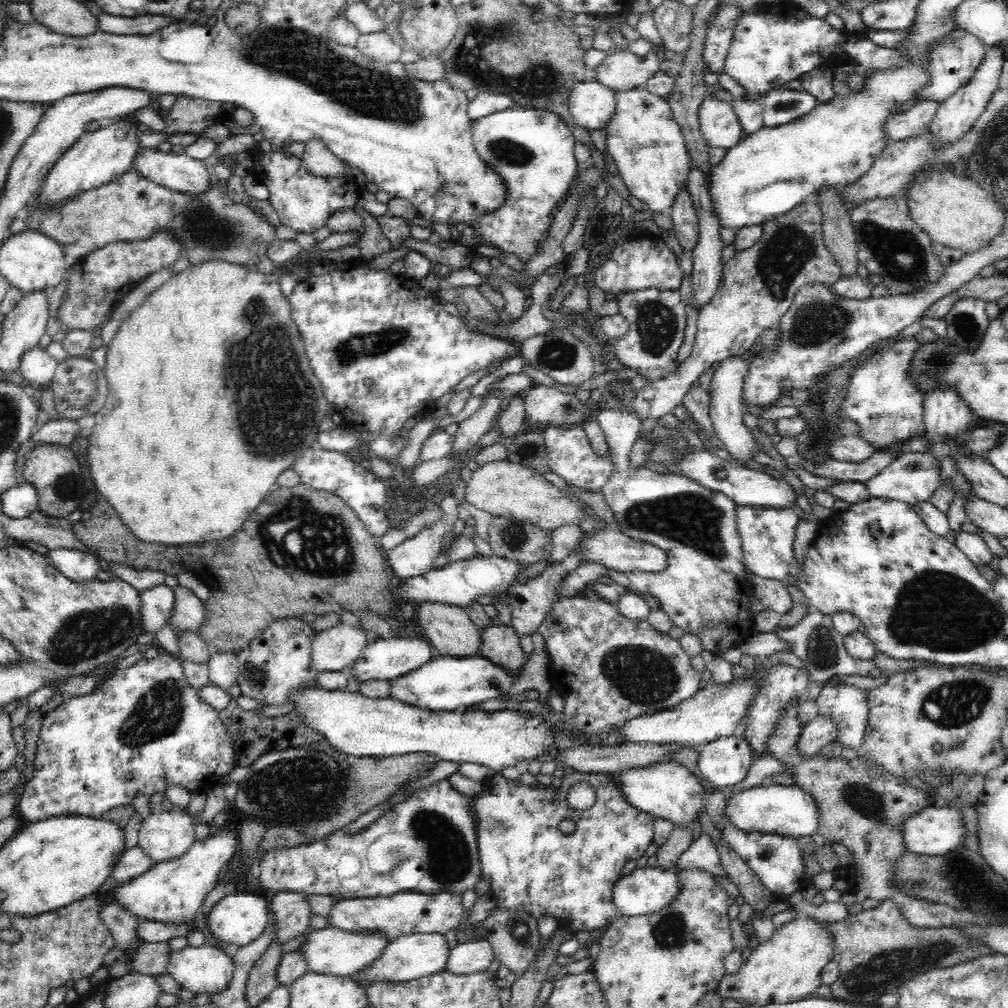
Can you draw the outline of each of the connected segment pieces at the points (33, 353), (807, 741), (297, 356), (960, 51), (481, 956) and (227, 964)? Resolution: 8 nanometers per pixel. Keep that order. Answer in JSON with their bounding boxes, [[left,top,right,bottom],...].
[[19,347,59,387],[796,717,838,759],[86,259,332,546],[919,29,985,103],[444,938,493,975],[166,945,232,994]]

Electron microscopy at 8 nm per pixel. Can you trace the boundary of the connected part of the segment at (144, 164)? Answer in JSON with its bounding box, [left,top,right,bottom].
[131,147,211,195]

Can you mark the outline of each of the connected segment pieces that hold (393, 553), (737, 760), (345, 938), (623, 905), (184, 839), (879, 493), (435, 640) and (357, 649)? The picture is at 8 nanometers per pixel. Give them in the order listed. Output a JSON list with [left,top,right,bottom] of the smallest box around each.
[[387,493,458,582],[699,736,751,790],[298,927,388,977],[613,868,679,916],[137,807,195,864],[865,453,940,506],[415,602,482,656],[311,622,367,672]]

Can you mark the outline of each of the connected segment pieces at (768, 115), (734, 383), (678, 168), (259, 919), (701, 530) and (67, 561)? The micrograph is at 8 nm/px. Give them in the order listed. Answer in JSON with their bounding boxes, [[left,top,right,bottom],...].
[[762,86,818,128],[709,357,754,466],[606,88,691,214],[206,892,269,949],[595,406,754,655],[48,550,101,584]]

